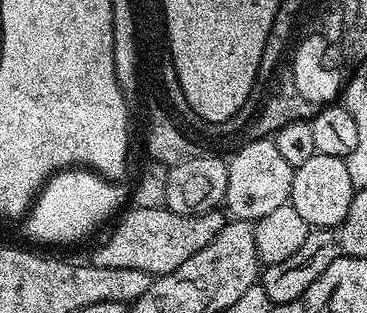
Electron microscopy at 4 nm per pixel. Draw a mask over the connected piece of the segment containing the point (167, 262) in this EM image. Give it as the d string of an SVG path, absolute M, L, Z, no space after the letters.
M129 207L116 218L116 221L117 226L110 231L109 238L94 251L91 257L92 265L131 267L135 271L160 275L175 271L175 267L187 263L191 255L203 251L203 247L207 247L207 243L211 243L211 239L215 239L215 235L219 235L221 228L227 224L227 217L220 208L199 215L179 215L164 207Z

